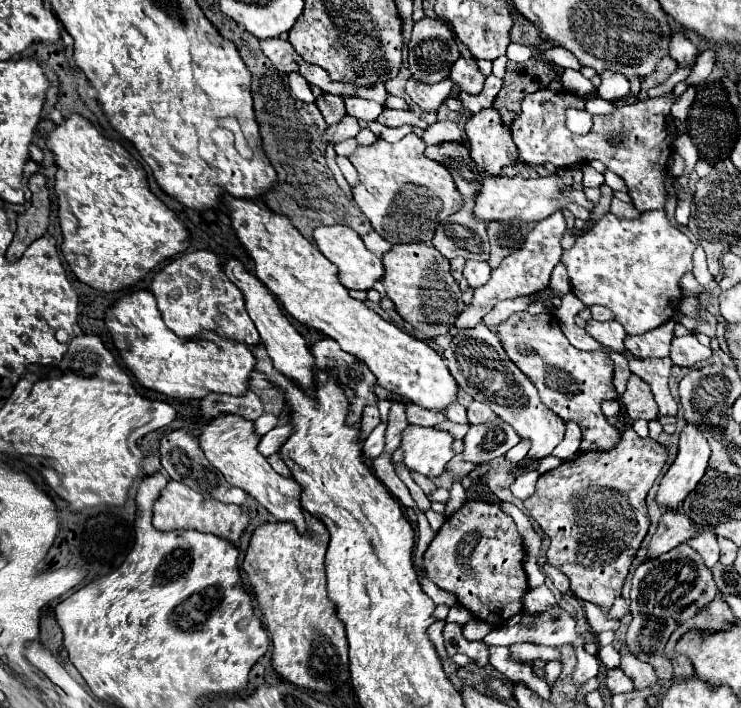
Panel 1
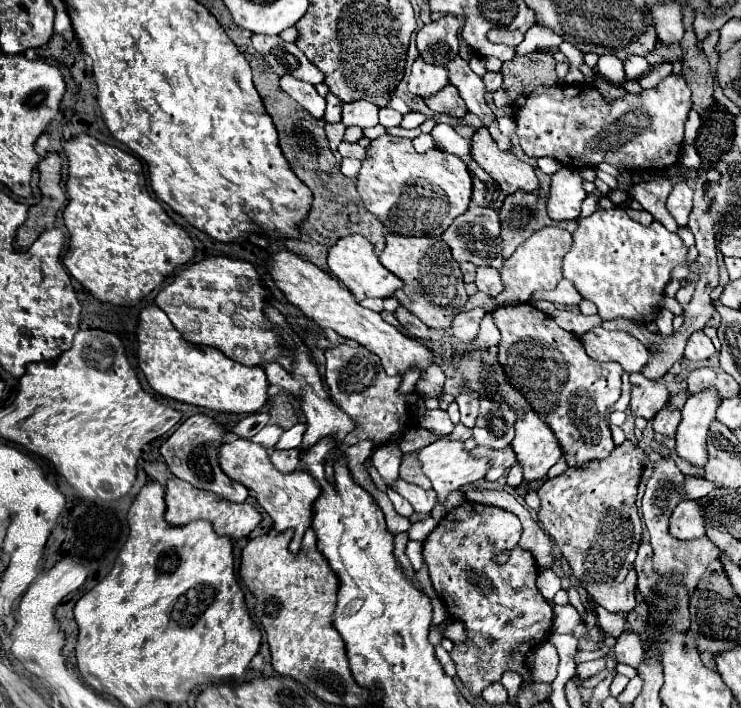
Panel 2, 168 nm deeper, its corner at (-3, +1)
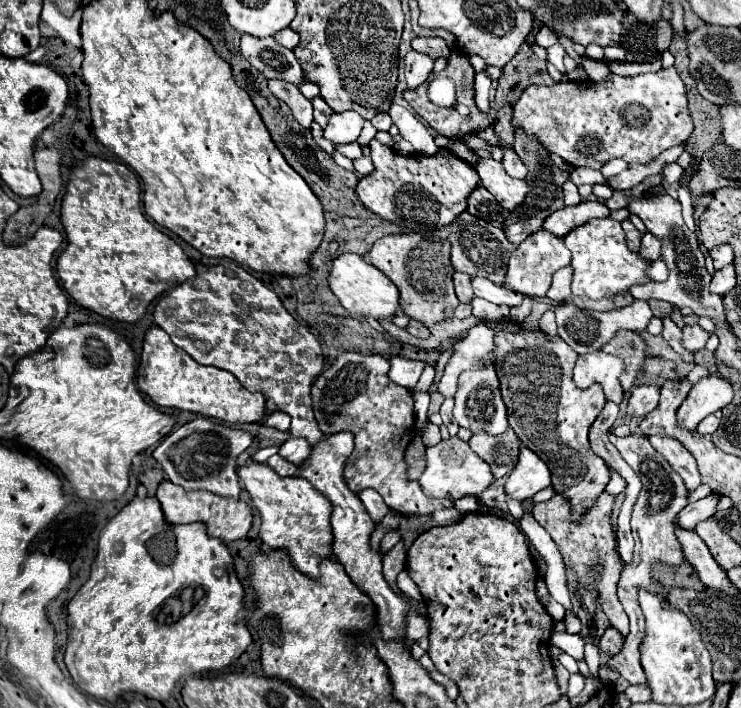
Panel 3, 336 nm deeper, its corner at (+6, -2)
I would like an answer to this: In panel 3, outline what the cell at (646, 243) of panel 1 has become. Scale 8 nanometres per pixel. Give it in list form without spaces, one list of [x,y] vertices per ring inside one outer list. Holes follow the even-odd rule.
[[[595,218],[587,224],[571,230],[565,238],[565,246],[571,250],[573,260],[573,294],[585,296],[593,300],[613,298],[621,292],[627,292],[633,284],[649,282],[645,270],[649,268],[647,262],[639,260],[637,252],[631,252],[625,244],[625,232],[621,224],[613,218]]]

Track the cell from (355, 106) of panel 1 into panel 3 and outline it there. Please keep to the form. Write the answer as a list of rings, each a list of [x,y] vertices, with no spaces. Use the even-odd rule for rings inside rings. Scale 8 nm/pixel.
[[[341,112],[333,114],[327,128],[325,128],[325,138],[331,140],[335,146],[337,144],[349,144],[355,142],[361,128],[363,128],[363,118],[357,112]]]

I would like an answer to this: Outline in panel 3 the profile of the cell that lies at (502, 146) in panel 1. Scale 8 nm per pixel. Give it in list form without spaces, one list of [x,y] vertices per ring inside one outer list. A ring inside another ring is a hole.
[[[491,158],[487,160],[479,160],[479,164],[475,166],[479,178],[481,178],[481,186],[487,188],[495,200],[505,208],[505,210],[515,210],[519,204],[523,204],[529,188],[523,180],[515,180],[511,178],[501,162],[495,162]]]

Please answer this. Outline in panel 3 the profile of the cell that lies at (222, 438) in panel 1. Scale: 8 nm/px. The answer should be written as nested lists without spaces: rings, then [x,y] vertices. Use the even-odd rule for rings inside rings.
[[[267,464],[239,468],[239,480],[261,514],[261,540],[273,550],[291,552],[299,572],[319,580],[319,562],[331,556],[331,502],[303,478],[281,478]]]

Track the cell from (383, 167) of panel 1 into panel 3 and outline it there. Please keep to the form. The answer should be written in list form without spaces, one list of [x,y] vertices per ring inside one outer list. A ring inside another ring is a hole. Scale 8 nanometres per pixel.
[[[371,140],[369,148],[375,172],[359,180],[357,196],[371,212],[385,220],[405,224],[413,232],[425,234],[451,224],[461,212],[467,210],[467,198],[477,188],[479,176],[475,168],[459,160],[455,154],[437,152],[435,156],[403,156],[377,140]]]

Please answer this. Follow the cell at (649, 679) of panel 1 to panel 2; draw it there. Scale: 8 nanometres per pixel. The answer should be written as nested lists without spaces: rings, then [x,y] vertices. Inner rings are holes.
[[[624,631],[624,633],[616,639],[614,653],[616,653],[618,663],[626,663],[626,665],[638,669],[640,663],[644,661],[644,641],[642,641],[640,633]]]

